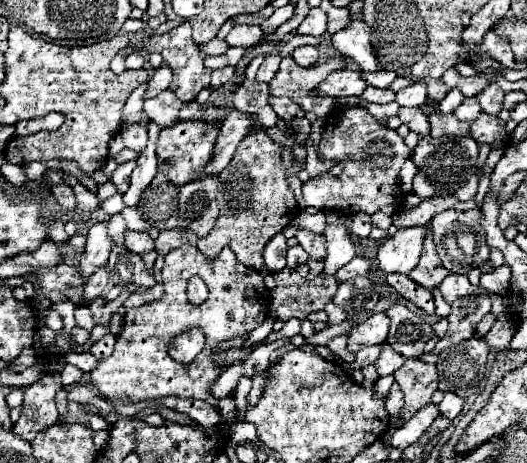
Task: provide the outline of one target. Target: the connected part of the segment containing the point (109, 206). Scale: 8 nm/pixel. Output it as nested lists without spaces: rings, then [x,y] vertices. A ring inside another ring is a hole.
[[[116,193],[116,195],[108,197],[108,199],[104,199],[104,201],[100,203],[100,207],[102,207],[108,215],[114,215],[114,213],[122,213],[122,209],[124,209],[126,205],[124,205],[124,201],[122,201],[122,195]]]

